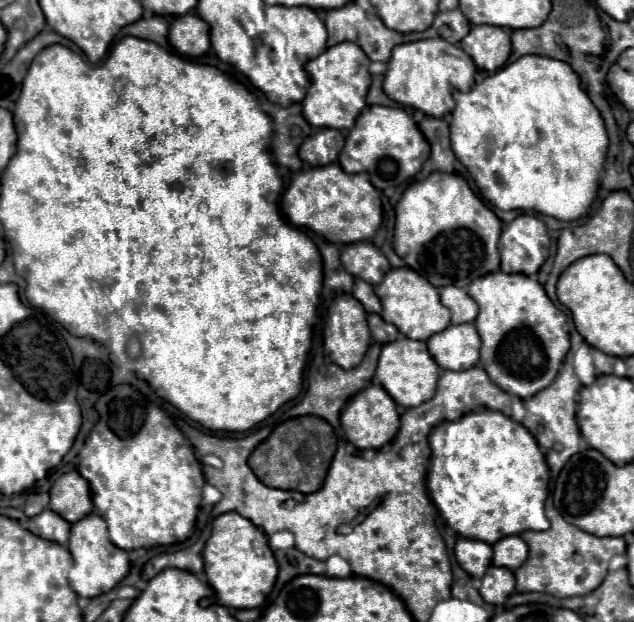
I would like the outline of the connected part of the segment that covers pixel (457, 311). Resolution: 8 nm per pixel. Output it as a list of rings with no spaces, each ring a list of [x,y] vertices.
[[[444,286],[440,290],[440,302],[450,310],[454,324],[474,322],[474,318],[478,314],[476,302],[472,302],[468,292],[458,286]]]

